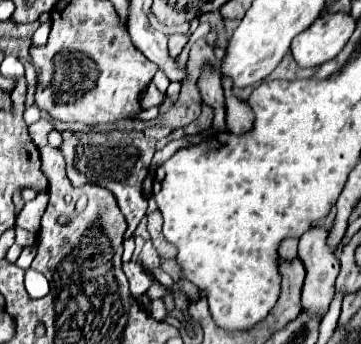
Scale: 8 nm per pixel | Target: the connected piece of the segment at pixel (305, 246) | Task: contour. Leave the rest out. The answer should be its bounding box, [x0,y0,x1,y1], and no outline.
[299,225,339,313]

